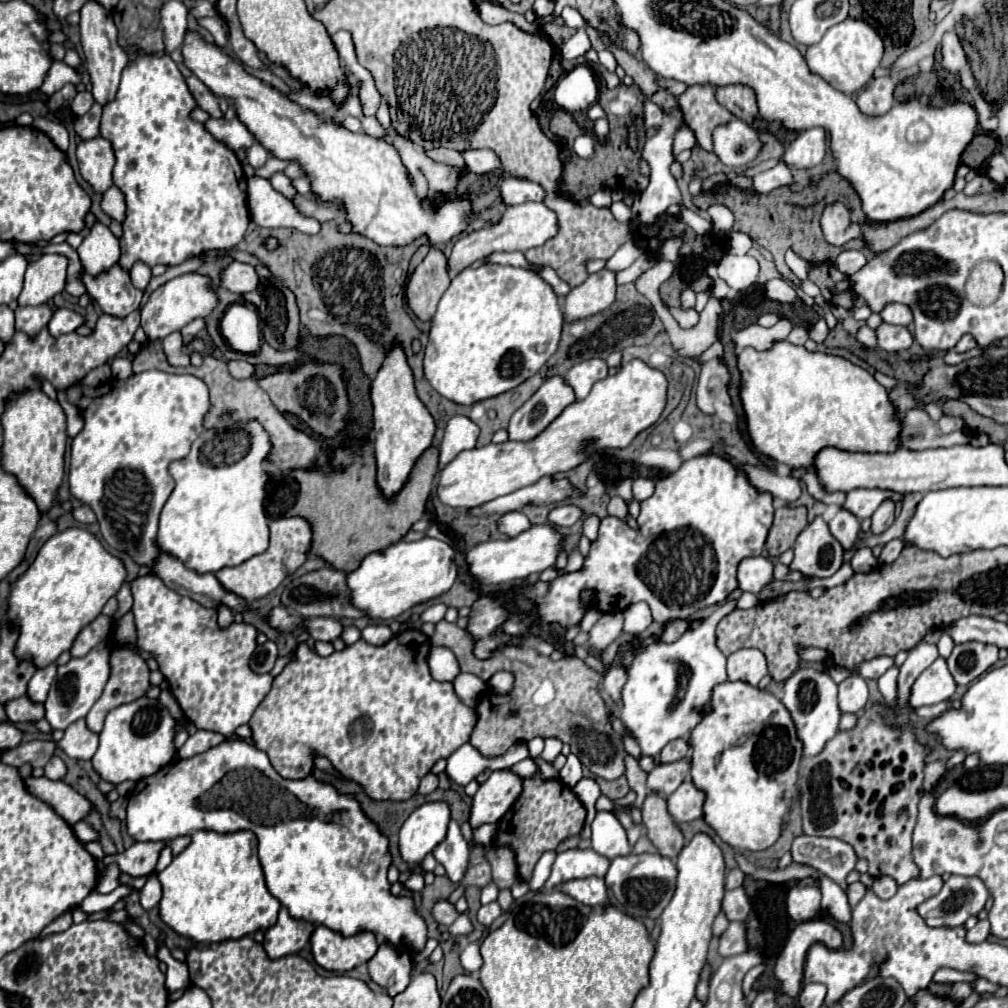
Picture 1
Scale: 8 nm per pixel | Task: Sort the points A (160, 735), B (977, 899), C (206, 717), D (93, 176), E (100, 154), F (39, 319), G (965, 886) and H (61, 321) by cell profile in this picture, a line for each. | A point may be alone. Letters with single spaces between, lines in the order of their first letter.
A
B G
C
D E
F
H

